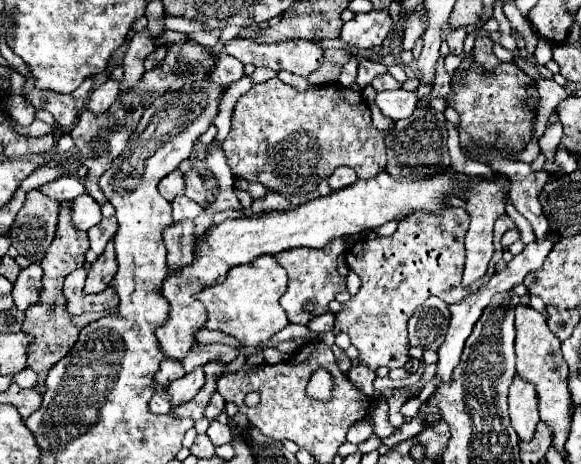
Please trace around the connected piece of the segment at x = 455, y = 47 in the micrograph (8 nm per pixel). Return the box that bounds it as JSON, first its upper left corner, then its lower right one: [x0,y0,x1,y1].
[447,26,467,56]

